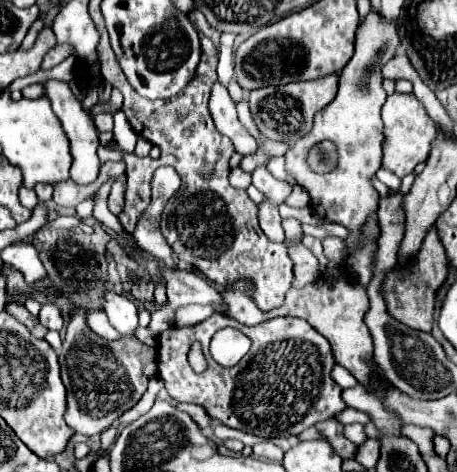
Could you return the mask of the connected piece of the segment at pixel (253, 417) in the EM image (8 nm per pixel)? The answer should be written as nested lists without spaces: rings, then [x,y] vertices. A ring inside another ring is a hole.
[[[213,314],[197,326],[171,326],[159,336],[157,370],[169,396],[177,402],[199,404],[213,420],[261,438],[299,436],[305,428],[345,410],[341,388],[331,378],[333,366],[335,358],[327,338],[301,318],[273,318],[249,328],[231,322],[231,318],[221,314]],[[227,326],[241,330],[253,340],[247,356],[243,356],[243,360],[233,368],[219,366],[209,351],[213,334]],[[195,340],[201,344],[207,360],[207,370],[201,374],[193,372],[187,360],[191,342]]]

